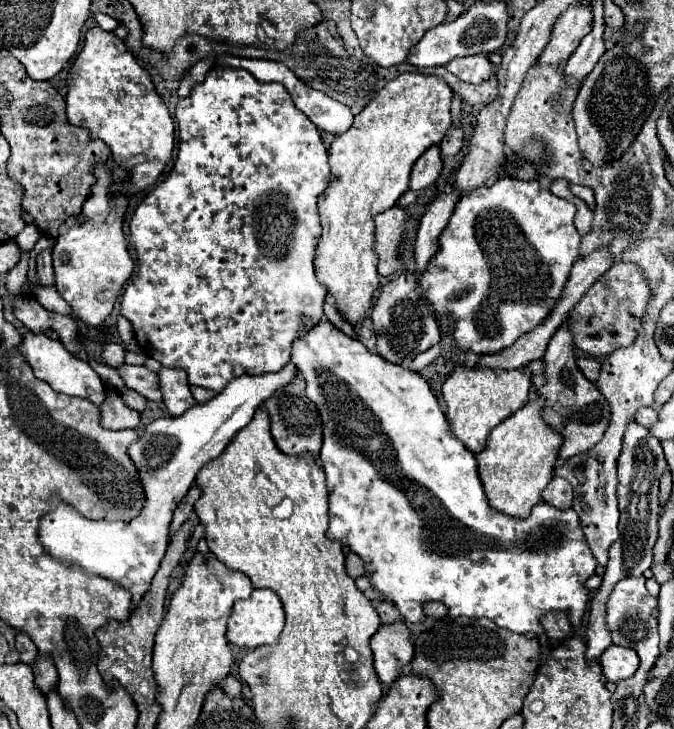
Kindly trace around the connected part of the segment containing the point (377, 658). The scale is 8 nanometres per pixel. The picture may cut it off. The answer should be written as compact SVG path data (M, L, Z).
M394 622L390 626L380 626L376 636L370 640L374 652L374 670L382 684L382 690L390 690L396 678L408 668L414 648L410 644L410 630L404 622Z

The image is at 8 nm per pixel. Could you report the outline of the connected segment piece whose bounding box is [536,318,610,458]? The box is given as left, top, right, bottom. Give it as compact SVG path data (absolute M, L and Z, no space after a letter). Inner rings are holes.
M570 318L564 320L564 324L554 332L546 354L546 384L536 390L540 396L546 398L544 406L544 420L554 426L556 430L562 432L564 444L560 448L560 458L572 458L576 454L582 454L596 446L600 438L604 436L604 430L608 428L610 422L610 406L608 400L600 394L594 382L586 380L580 368L576 366L576 350L572 342L572 332L570 332Z

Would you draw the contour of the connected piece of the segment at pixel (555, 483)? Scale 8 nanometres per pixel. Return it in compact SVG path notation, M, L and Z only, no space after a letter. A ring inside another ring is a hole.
M554 476L554 480L544 488L542 498L544 498L544 502L548 502L556 508L570 508L572 506L572 486L566 478Z

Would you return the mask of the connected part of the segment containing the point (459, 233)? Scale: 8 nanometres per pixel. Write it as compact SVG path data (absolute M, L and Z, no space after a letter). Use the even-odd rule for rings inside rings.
M502 176L496 180L494 186L490 188L478 188L474 190L472 194L468 196L462 196L458 200L458 204L454 206L454 212L446 224L446 228L442 230L440 234L440 246L438 246L438 252L432 256L426 272L422 274L420 278L420 288L422 288L422 294L426 298L426 302L432 306L434 314L436 316L450 316L454 326L452 326L452 340L456 344L456 348L464 350L464 352L474 352L474 354L492 354L492 352L500 352L504 348L510 348L520 336L524 336L526 332L534 330L536 326L540 326L548 316L550 312L554 310L556 302L560 300L562 292L564 292L564 284L568 282L568 274L570 274L570 268L572 264L578 260L580 256L580 234L574 226L574 214L576 214L576 206L564 198L556 198L548 188L540 186L538 180L520 180L520 178L510 178L510 176Z

